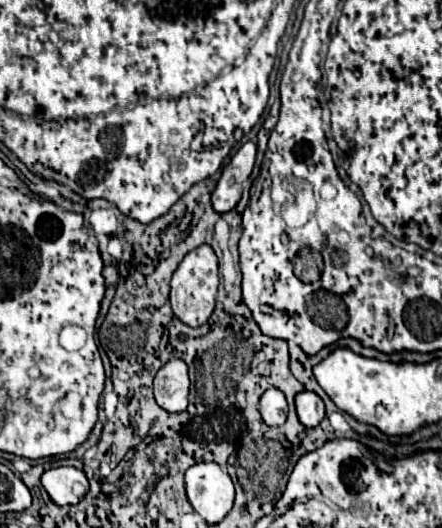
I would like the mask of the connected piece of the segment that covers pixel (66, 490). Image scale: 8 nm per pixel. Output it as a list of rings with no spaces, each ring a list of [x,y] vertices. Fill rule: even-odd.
[[[59,466],[49,468],[41,476],[43,488],[51,496],[51,500],[59,506],[77,504],[83,500],[83,496],[89,490],[89,482],[85,478],[85,472],[73,466]]]

